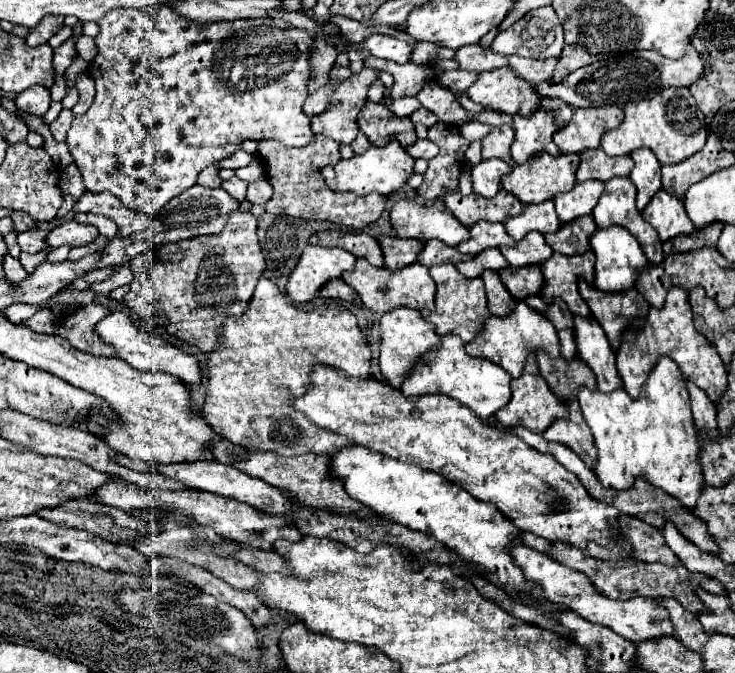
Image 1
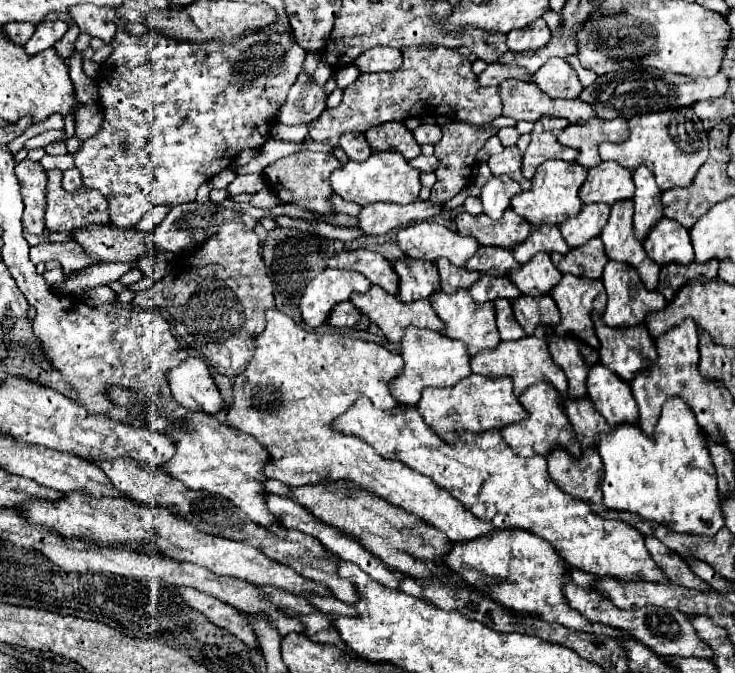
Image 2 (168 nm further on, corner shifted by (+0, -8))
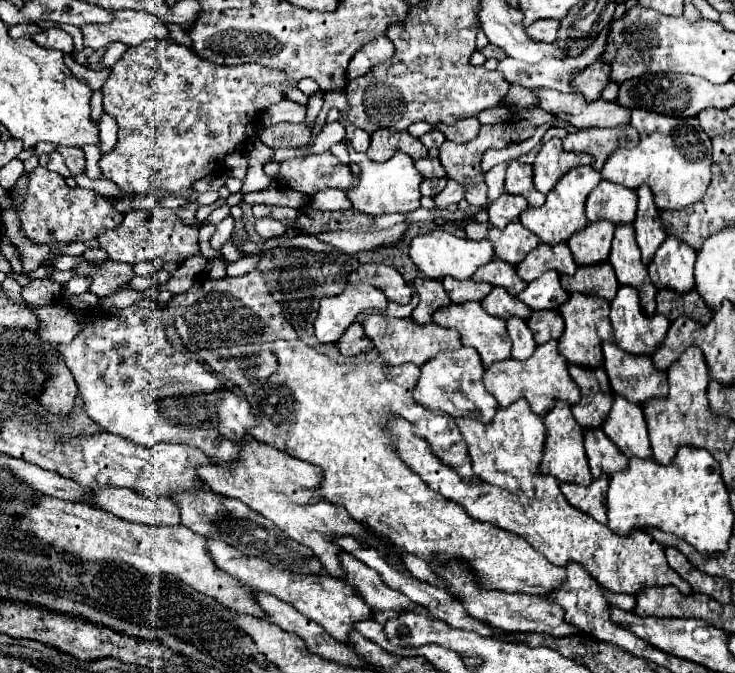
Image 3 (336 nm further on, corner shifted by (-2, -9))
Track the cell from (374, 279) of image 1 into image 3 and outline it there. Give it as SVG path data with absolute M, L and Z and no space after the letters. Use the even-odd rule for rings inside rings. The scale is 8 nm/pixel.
M374 314L374 316L366 316L362 326L366 330L366 336L372 338L374 346L382 354L384 362L394 364L394 366L404 364L404 362L412 362L412 364L420 366L428 358L434 358L436 352L440 352L444 348L456 348L460 344L460 334L456 334L456 330L448 330L434 322L418 324L418 322L414 322L414 318L388 318L382 314Z

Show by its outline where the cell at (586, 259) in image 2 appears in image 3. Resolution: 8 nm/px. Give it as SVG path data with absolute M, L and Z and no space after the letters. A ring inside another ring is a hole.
M608 262L602 264L586 264L578 266L574 276L560 276L560 282L564 290L572 292L582 292L582 294L596 294L600 298L612 300L616 296L616 274Z

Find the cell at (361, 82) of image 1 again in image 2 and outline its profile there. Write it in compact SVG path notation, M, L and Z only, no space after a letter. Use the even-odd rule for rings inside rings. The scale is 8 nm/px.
M416 45L410 49L402 49L402 55L404 63L400 69L392 73L360 75L352 85L348 85L344 89L342 103L336 109L326 109L326 113L322 113L318 121L312 121L308 125L310 137L314 141L338 147L338 139L346 131L356 129L364 133L374 125L382 125L388 121L402 123L408 117L444 115L452 121L482 125L502 115L502 99L498 97L498 87L478 85L478 75L472 71L472 63L456 49L440 45ZM458 115L466 117L460 119Z

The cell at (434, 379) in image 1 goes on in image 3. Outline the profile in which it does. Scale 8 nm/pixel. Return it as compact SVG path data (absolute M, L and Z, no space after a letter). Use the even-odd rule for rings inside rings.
M524 398L512 402L508 408L498 408L492 422L484 424L480 418L454 418L462 440L468 446L474 474L498 488L514 494L534 494L534 474L540 464L540 448L544 444L544 424L538 414L532 414Z

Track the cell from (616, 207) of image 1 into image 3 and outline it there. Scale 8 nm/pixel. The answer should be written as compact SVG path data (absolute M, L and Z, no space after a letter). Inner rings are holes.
M618 224L616 234L612 240L612 250L608 256L618 282L632 284L638 288L642 306L646 314L654 314L656 308L656 286L648 280L648 270L640 260L640 248L634 240L634 226L632 224Z

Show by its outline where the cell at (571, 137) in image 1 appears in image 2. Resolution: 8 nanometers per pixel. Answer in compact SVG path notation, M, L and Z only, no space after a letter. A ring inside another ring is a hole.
M618 117L612 121L606 119L590 119L588 123L580 123L580 125L568 125L562 135L558 137L558 141L566 147L574 147L580 151L580 157L576 159L578 165L592 169L594 165L600 163L600 155L598 155L598 145L604 141L612 141L612 143L622 143L628 137L628 121Z

